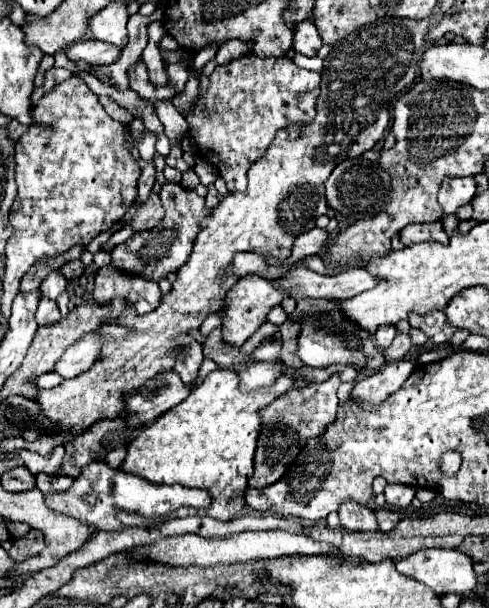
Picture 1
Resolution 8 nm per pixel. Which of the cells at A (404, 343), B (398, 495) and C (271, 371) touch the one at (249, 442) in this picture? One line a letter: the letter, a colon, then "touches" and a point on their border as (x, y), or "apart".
A: apart
B: apart
C: touches (258, 388)

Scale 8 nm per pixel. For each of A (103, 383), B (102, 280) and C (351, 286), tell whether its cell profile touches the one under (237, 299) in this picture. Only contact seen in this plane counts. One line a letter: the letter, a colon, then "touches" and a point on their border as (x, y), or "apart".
A: touches (227, 293)
B: apart
C: touches (281, 288)

